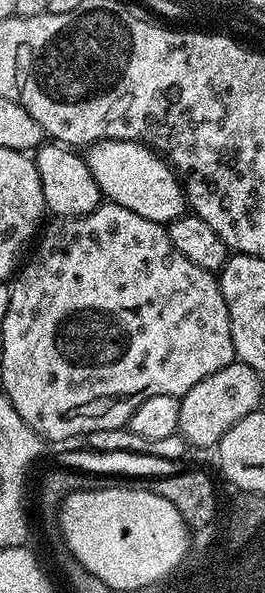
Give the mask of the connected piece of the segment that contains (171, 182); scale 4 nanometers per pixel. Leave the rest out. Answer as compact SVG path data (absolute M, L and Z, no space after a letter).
M97 141L86 150L85 160L89 171L93 171L93 179L97 183L100 194L110 204L120 205L129 211L137 211L141 219L170 223L188 212L187 197L183 194L183 186L176 170L160 154L149 145L139 141Z

